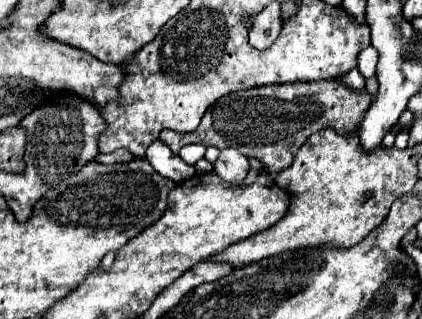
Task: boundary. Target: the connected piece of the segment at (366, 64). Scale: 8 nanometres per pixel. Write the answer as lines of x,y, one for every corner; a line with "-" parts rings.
366,47
360,55
358,55
358,69
360,73
368,79
374,75
376,71
376,61
378,61
378,51
374,51
374,47

